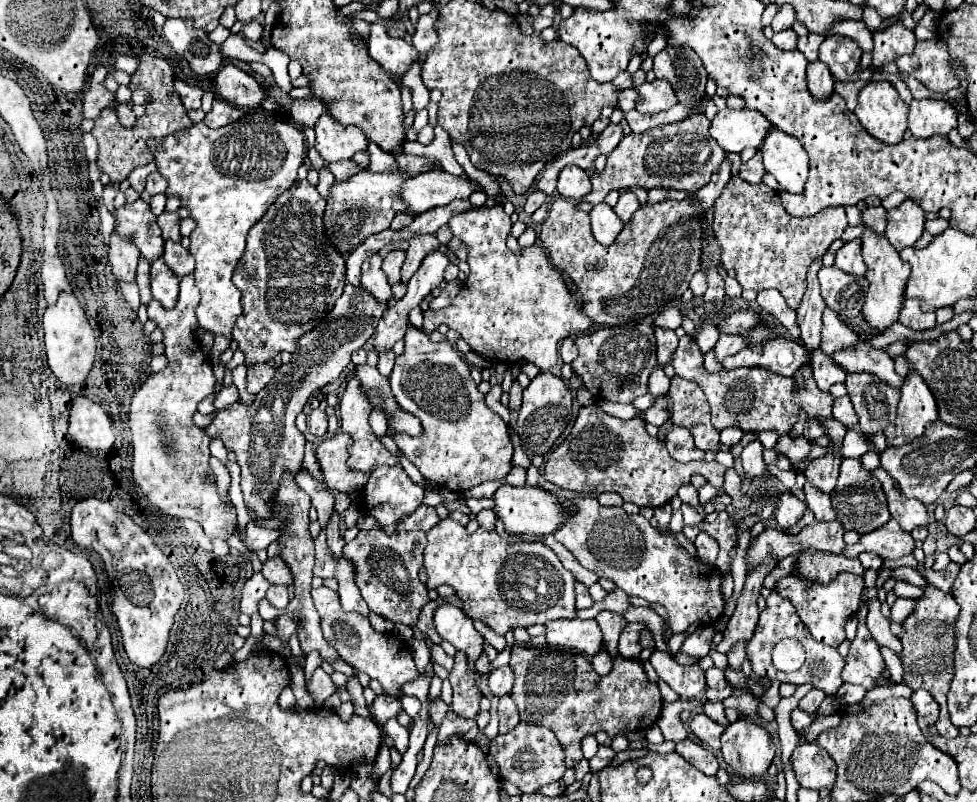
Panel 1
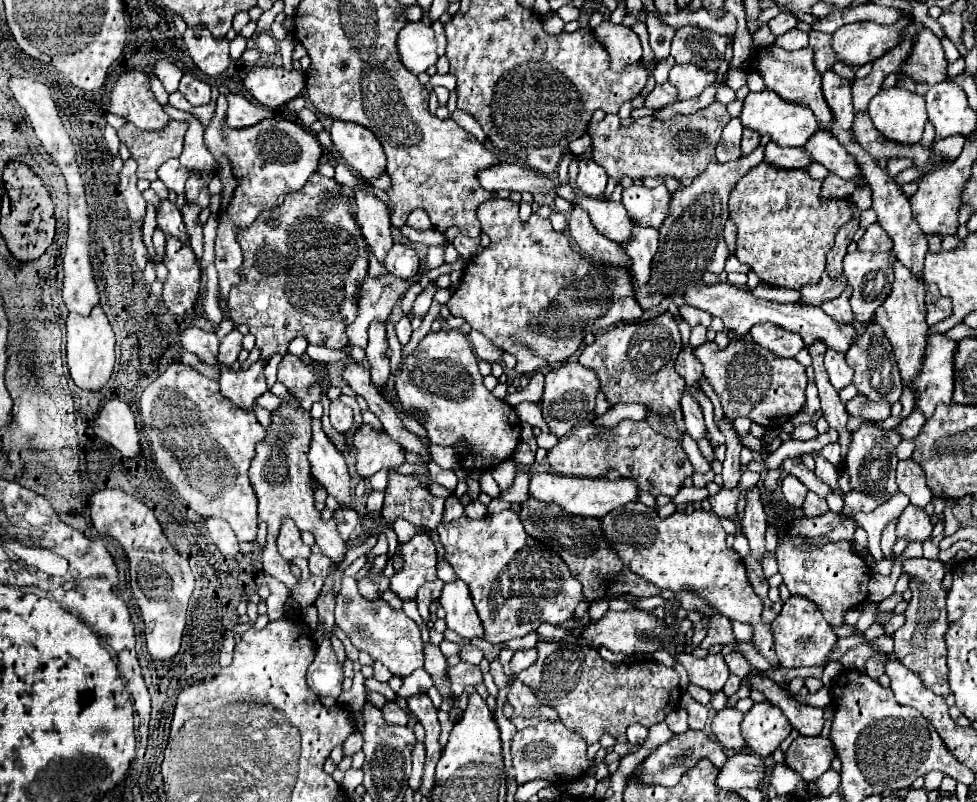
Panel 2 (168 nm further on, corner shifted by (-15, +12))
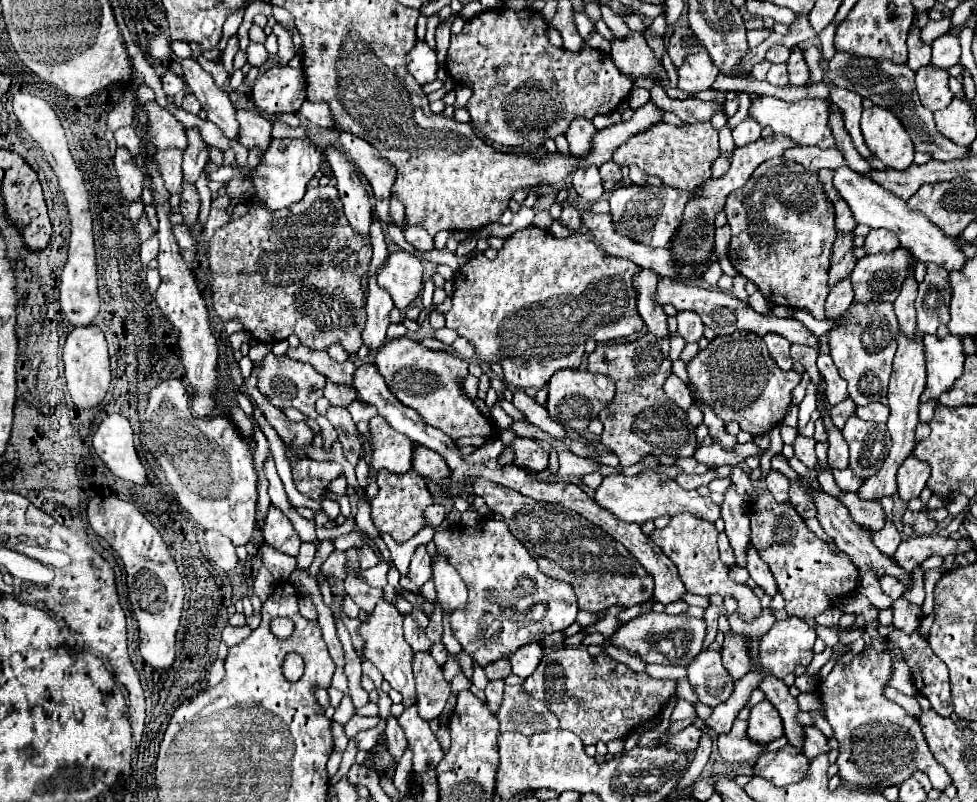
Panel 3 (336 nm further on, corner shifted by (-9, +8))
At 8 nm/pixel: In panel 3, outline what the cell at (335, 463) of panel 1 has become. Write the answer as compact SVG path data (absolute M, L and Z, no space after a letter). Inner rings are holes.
M376 416L370 420L370 440L374 446L372 452L372 468L374 470L390 470L390 472L408 472L412 470L412 456L414 456L414 442L390 428L390 424Z

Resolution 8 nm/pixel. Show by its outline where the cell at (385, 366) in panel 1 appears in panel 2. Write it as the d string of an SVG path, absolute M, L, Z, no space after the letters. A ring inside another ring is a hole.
M402 318L398 324L396 324L396 336L398 336L398 342L402 344L402 346L406 346L408 344L408 340L410 340L410 334L412 334L412 328L410 328L410 318Z

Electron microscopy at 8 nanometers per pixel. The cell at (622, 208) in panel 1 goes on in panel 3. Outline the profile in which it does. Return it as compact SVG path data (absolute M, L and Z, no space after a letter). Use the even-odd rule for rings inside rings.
M620 186L610 196L610 216L622 236L630 236L630 240L652 248L670 250L670 240L674 240L674 232L678 230L684 206L690 198L694 198L694 194L678 192L670 186Z

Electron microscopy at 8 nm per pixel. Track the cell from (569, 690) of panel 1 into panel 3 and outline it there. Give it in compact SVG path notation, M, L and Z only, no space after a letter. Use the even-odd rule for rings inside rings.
M586 648L546 650L540 666L522 686L532 698L550 702L548 708L560 720L560 728L572 730L584 746L626 738L634 728L654 720L676 690L674 680L654 680L604 654L590 656Z

